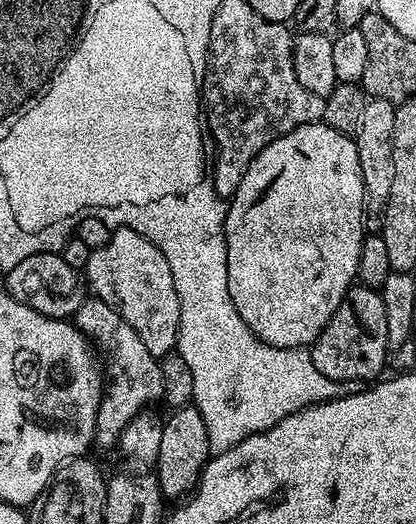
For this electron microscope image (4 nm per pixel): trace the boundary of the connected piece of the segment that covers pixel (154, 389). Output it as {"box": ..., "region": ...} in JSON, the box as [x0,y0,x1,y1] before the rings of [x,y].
{"box":[73,295,163,442],"region":[[[91,295],[84,299],[79,310],[75,312],[73,324],[92,346],[97,347],[100,354],[107,353],[103,397],[99,400],[99,410],[95,416],[94,436],[99,441],[101,439],[114,442],[119,432],[129,423],[129,419],[133,419],[136,413],[154,406],[151,404],[162,398],[163,380],[159,361],[149,355],[137,331],[133,331],[133,327],[129,327],[129,323],[121,319],[118,311],[97,296]]]}

